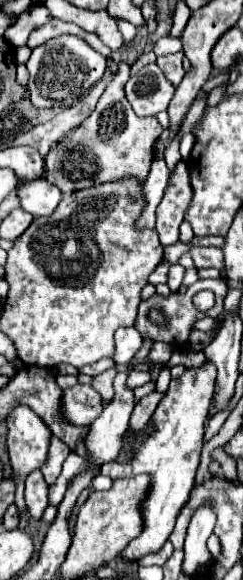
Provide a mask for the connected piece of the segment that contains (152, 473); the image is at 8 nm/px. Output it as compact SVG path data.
M203 363L201 367L187 369L181 377L171 379L171 385L163 399L159 401L149 425L153 427L145 441L137 441L133 433L125 437L125 445L133 449L133 457L127 461L111 461L109 465L101 467L101 473L109 477L125 477L131 479L135 475L149 475L151 483L143 499L143 531L129 541L129 545L122 551L121 557L129 563L137 563L141 557L157 553L163 543L169 539L173 531L177 511L189 499L189 493L195 483L195 473L199 467L201 447L203 447L203 423L207 419L209 403L213 397L217 369L213 363Z

